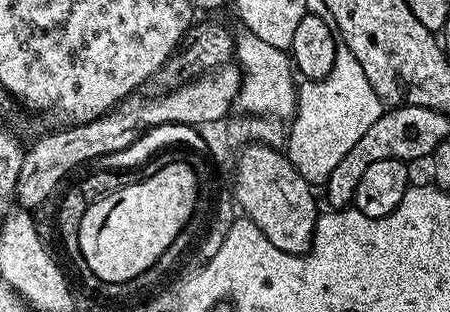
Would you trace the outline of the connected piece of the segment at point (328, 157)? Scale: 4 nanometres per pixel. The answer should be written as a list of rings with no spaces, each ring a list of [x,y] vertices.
[[[341,43],[336,47],[332,71],[328,71],[324,79],[303,80],[296,90],[294,113],[289,122],[290,138],[286,141],[284,152],[292,167],[296,167],[311,186],[318,187],[325,183],[340,159],[356,147],[364,131],[380,119],[384,102],[378,98],[376,91],[372,91],[372,83],[368,83],[356,55],[352,55],[348,46]]]

